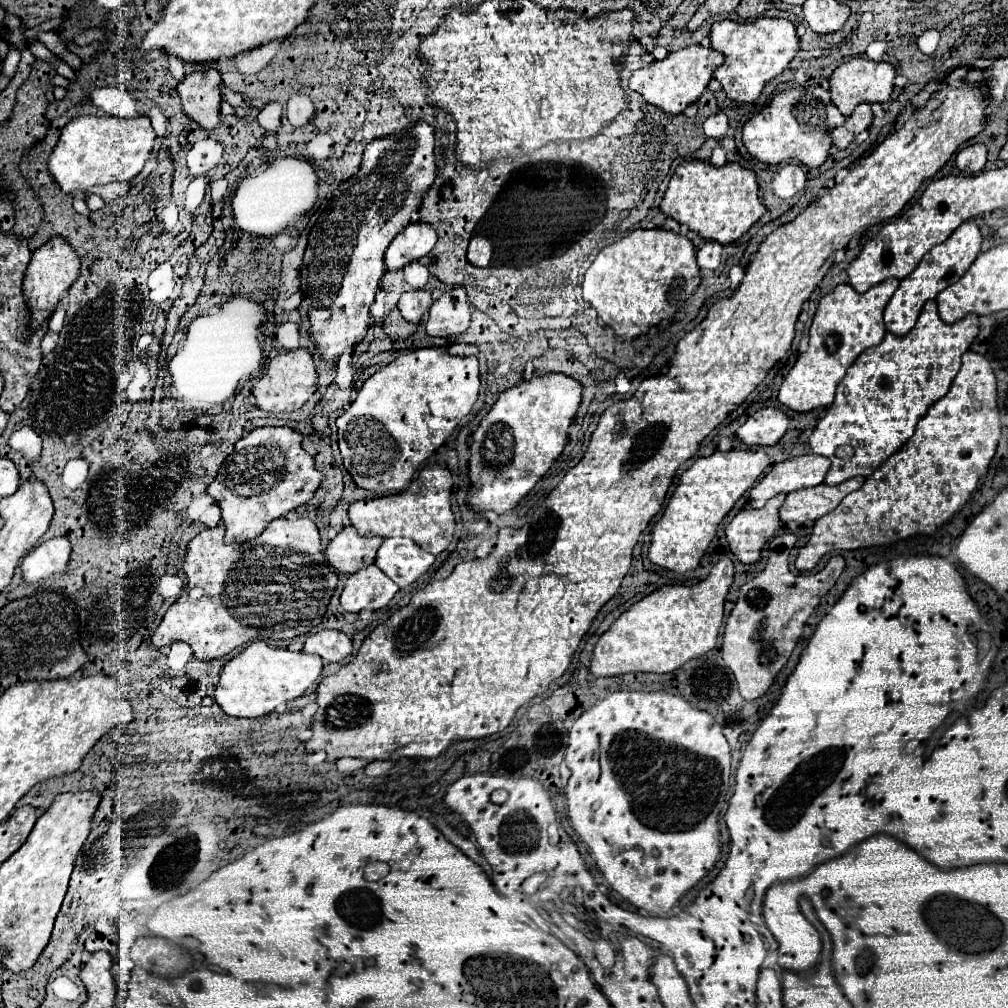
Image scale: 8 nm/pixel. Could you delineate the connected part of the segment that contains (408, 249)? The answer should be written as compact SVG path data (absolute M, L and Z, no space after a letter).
M410 223L390 243L390 247L386 251L386 257L384 257L386 271L398 271L408 263L426 257L434 249L436 239L438 239L436 231L430 225Z

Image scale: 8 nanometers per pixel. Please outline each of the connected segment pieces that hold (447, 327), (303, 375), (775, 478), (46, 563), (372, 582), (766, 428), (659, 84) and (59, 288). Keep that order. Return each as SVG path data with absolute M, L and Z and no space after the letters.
M464 287L442 293L430 307L426 333L432 337L450 337L464 333L470 325L470 303Z
M294 349L276 355L268 363L268 371L264 377L258 379L258 383L252 389L252 395L256 399L256 405L264 411L290 413L300 409L310 399L314 389L316 389L316 369L314 369L312 355L306 349Z
M802 455L776 463L772 471L750 491L750 505L754 509L760 509L770 497L778 493L792 493L796 489L816 487L824 481L828 467L830 461L822 455Z
M54 537L30 551L22 561L22 579L28 585L36 585L48 577L62 577L68 571L70 541L66 537Z
M376 565L362 567L360 571L348 575L340 603L346 611L358 613L362 609L382 609L390 603L398 585L392 583Z
M774 407L758 409L736 431L736 437L746 445L774 445L788 429L788 415Z
M688 45L680 51L668 53L666 59L662 61L652 61L640 69L636 69L630 77L628 87L636 93L640 93L650 105L660 107L666 113L678 115L682 113L690 103L694 103L702 91L706 89L708 81L714 75L714 69L722 65L724 55L718 53L712 47L702 47L702 45Z
M62 235L48 239L44 245L40 245L32 253L32 259L28 263L24 283L22 283L24 295L28 297L28 303L32 309L32 327L38 327L42 321L46 321L54 313L60 293L70 289L70 285L78 279L78 275L80 275L80 257Z

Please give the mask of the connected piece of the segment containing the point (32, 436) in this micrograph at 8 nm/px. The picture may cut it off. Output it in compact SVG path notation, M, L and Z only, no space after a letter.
M20 427L18 431L14 431L8 439L8 445L22 453L30 463L34 463L36 459L40 459L40 453L42 453L42 439L38 433L34 433L30 427Z

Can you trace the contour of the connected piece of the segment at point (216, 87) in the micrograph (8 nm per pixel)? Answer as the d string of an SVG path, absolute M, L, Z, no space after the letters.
M216 69L194 71L178 85L184 113L202 129L212 131L220 125L220 75Z

